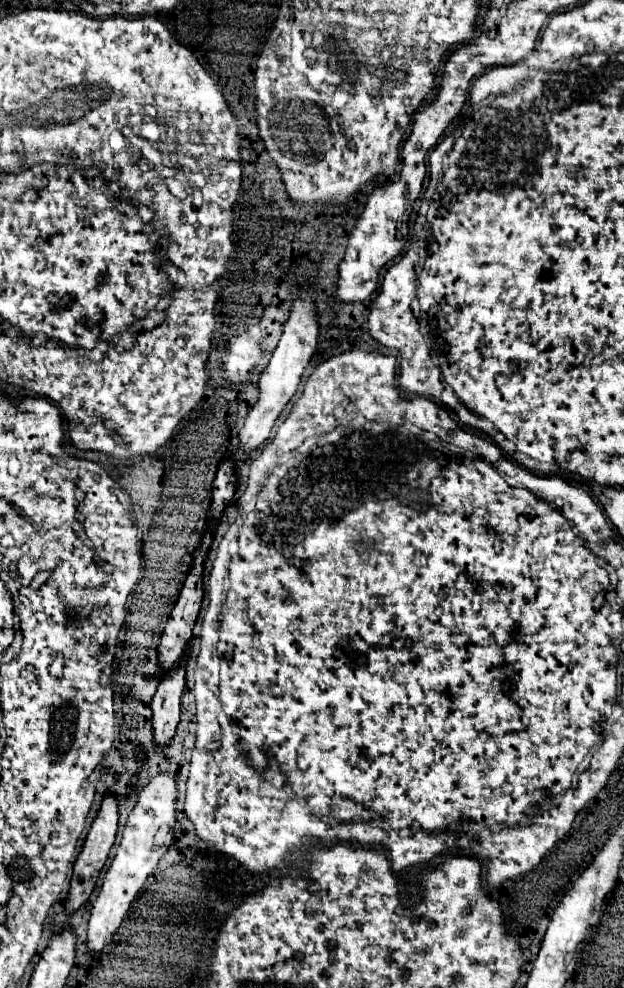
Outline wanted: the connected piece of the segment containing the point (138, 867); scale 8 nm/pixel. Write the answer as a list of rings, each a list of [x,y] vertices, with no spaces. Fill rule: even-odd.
[[[168,772],[156,774],[140,790],[138,802],[126,820],[124,834],[118,844],[116,856],[112,858],[112,862],[104,874],[100,894],[94,902],[94,908],[92,908],[92,914],[88,920],[88,942],[86,944],[92,954],[98,954],[112,940],[112,934],[122,924],[138,890],[142,888],[142,884],[146,882],[150,872],[156,868],[156,864],[164,856],[164,852],[170,848],[170,844],[174,840],[172,830],[176,824],[176,798],[178,798],[176,782]]]

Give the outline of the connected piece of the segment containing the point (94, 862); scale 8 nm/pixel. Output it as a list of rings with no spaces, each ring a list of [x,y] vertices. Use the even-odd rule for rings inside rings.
[[[106,794],[104,800],[102,800],[102,806],[98,810],[98,816],[94,818],[90,832],[84,840],[82,852],[80,852],[78,860],[74,862],[74,874],[72,874],[72,880],[70,880],[70,894],[68,894],[68,900],[66,900],[66,912],[76,912],[92,894],[96,878],[98,878],[98,874],[100,874],[100,870],[102,870],[102,866],[104,866],[104,862],[110,854],[112,844],[114,844],[116,824],[118,824],[118,800],[116,800],[114,794]]]

